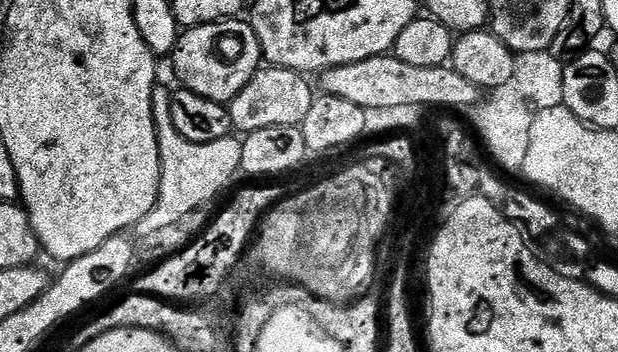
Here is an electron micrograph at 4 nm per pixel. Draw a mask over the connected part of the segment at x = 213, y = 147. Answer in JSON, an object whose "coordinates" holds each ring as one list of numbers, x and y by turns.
{"coordinates":[[157,82,153,88,153,118,157,130,158,152,161,154,161,184,153,210,135,224,134,235,149,238,179,223,199,206,211,201,240,171,242,141,235,136,216,142,193,143,181,137,173,126,170,87]]}

